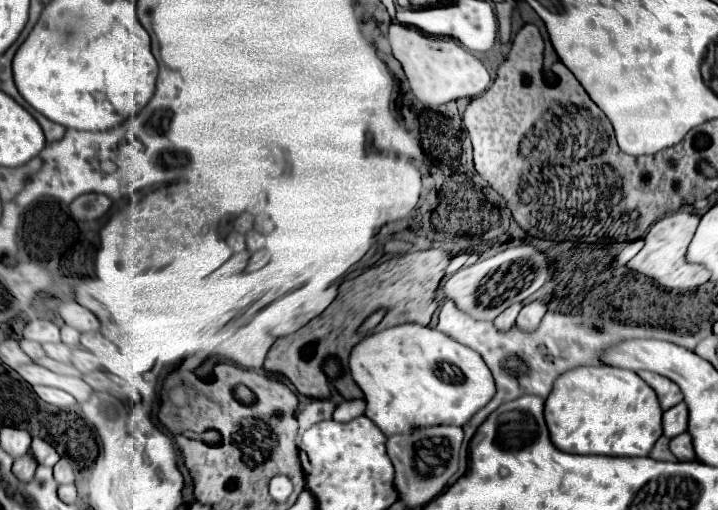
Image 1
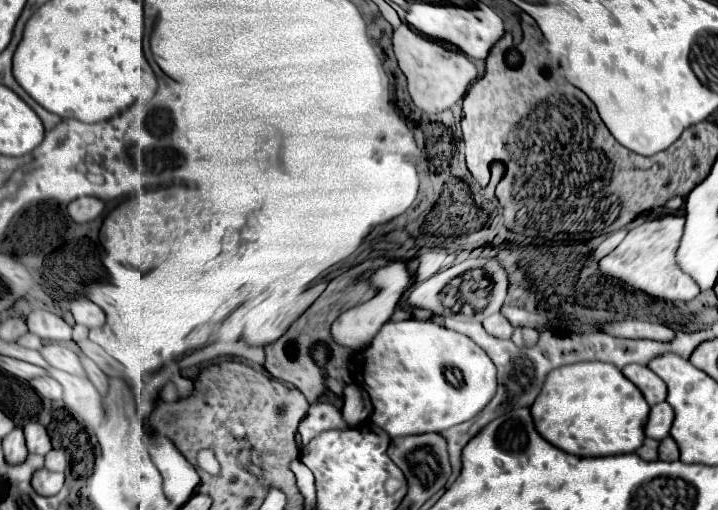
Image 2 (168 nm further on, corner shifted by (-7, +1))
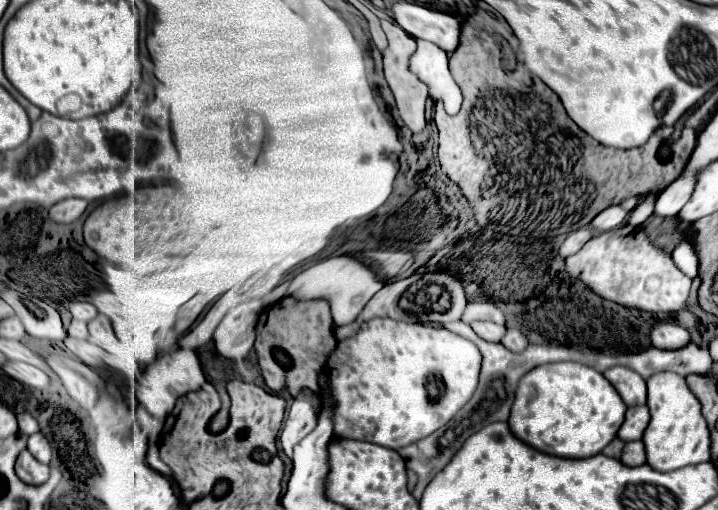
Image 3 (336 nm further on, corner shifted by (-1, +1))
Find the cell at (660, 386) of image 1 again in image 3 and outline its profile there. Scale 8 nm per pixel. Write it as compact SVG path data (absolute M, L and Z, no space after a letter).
M614 366L614 368L608 368L604 376L616 388L616 392L622 394L622 400L626 402L626 406L646 404L646 380L638 372L626 366Z

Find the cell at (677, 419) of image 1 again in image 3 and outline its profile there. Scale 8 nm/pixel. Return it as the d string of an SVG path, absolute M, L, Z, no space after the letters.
M646 406L628 408L626 416L624 416L624 422L622 422L622 428L618 430L616 438L624 440L624 442L640 440L644 430L646 430L646 426L648 426L648 420L650 420L650 414L648 414Z

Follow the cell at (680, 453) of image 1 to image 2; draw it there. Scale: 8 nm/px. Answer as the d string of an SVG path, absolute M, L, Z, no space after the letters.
M672 436L662 440L662 444L660 444L660 460L666 460L666 462L680 460L680 450L678 450L676 440L672 440Z

